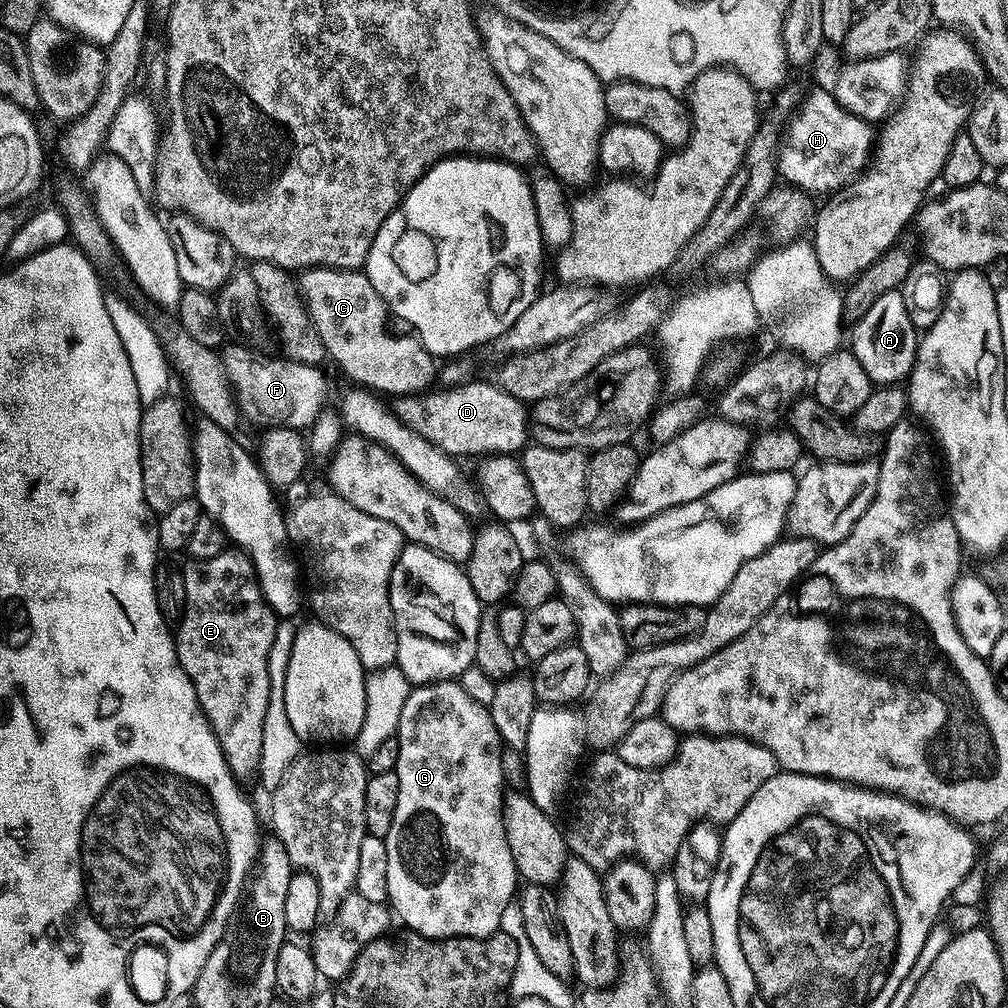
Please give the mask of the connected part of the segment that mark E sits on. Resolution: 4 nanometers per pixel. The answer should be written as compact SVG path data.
M229 550L209 560L189 559L187 563L182 568L186 586L184 614L178 621L180 629L177 627L174 632L178 662L194 686L200 709L218 738L229 770L237 781L243 782L251 776L253 779L260 770L262 726L270 702L268 655L270 646L274 646L278 617L264 600L256 568L247 552Z

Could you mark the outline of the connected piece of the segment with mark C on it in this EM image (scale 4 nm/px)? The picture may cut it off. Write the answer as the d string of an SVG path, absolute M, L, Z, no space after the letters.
M325 268L322 274L308 270L303 273L303 276L302 295L304 303L308 306L308 316L312 319L312 325L316 327L322 338L325 353L331 359L332 356L336 359L345 374L356 383L353 385L363 386L376 394L392 392L395 397L420 394L433 387L432 379L436 376L437 361L424 349L415 335L391 336L388 333L388 320L390 321L388 305L384 303L376 285L370 282L368 275L360 270Z

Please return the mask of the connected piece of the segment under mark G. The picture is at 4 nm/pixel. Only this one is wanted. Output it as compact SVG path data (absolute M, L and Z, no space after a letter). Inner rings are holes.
M455 679L441 680L439 683L421 684L413 687L406 698L406 706L402 706L400 731L398 733L400 749L396 773L398 774L398 810L394 810L394 822L390 826L390 834L386 837L388 845L386 854L386 874L388 875L388 898L393 913L400 915L400 920L417 936L430 940L447 940L450 936L491 936L502 922L502 914L506 906L513 903L516 892L518 873L516 863L510 854L510 846L504 829L504 760L500 757L502 741L498 730L491 720L489 709L474 700L466 692L460 682Z

